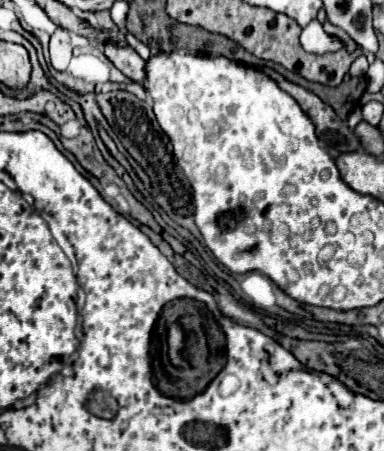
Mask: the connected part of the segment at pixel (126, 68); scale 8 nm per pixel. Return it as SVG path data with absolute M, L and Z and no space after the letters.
M112 40L112 44L104 44L104 56L128 78L142 78L144 80L144 60L128 46L128 48L120 48L120 44L116 44L116 40Z

